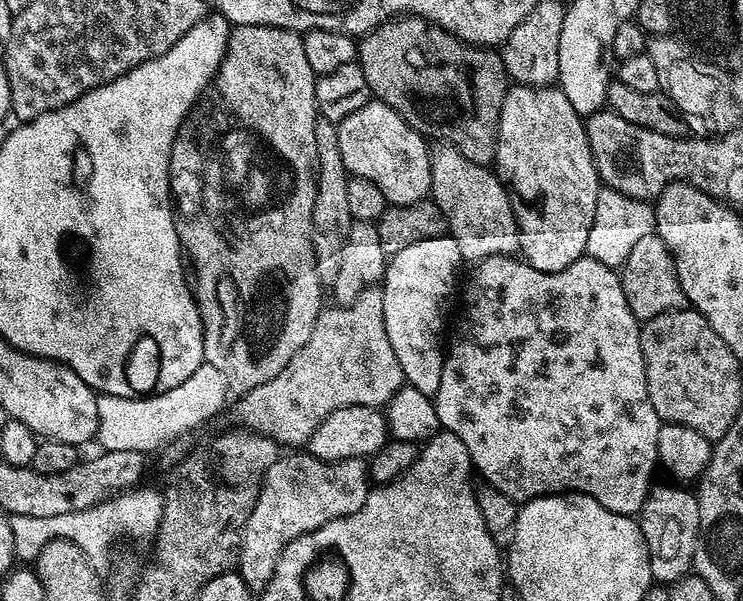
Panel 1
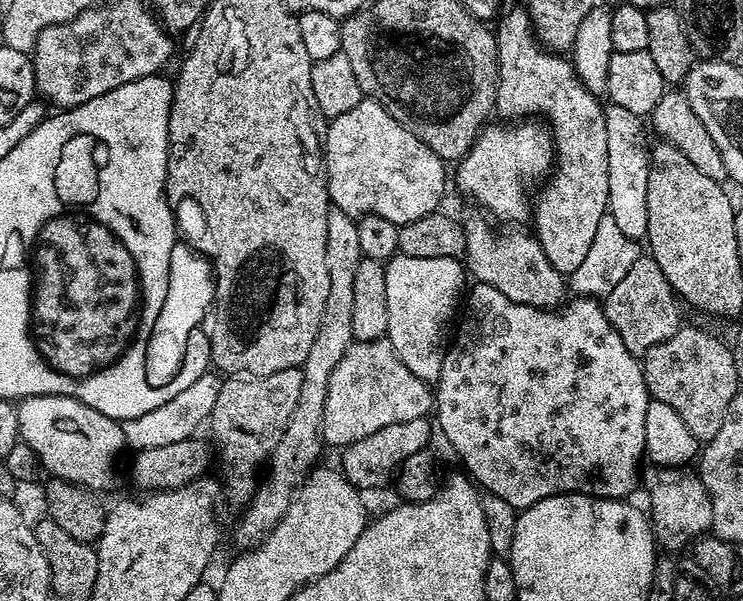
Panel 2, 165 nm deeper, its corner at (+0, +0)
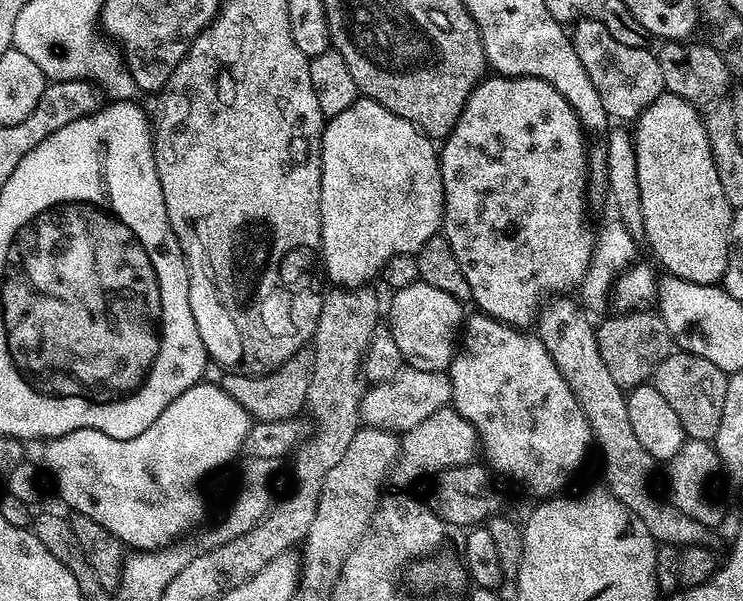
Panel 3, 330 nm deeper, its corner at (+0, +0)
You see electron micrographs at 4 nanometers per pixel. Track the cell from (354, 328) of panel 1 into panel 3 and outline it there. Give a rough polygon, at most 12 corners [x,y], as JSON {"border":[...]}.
{"border":[[408,368],[360,400],[367,427],[403,434],[452,402],[447,371]]}

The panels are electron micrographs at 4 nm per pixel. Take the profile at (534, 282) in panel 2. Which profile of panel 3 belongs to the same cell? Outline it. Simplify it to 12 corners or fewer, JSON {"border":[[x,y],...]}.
{"border":[[549,299],[534,328],[590,422],[603,487],[660,544],[713,529],[652,489],[589,313]]}

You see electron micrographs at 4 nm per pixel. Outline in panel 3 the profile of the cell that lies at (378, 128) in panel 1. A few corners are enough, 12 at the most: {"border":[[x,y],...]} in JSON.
{"border":[[357,98],[320,140],[322,272],[363,288],[442,228],[438,148]]}

